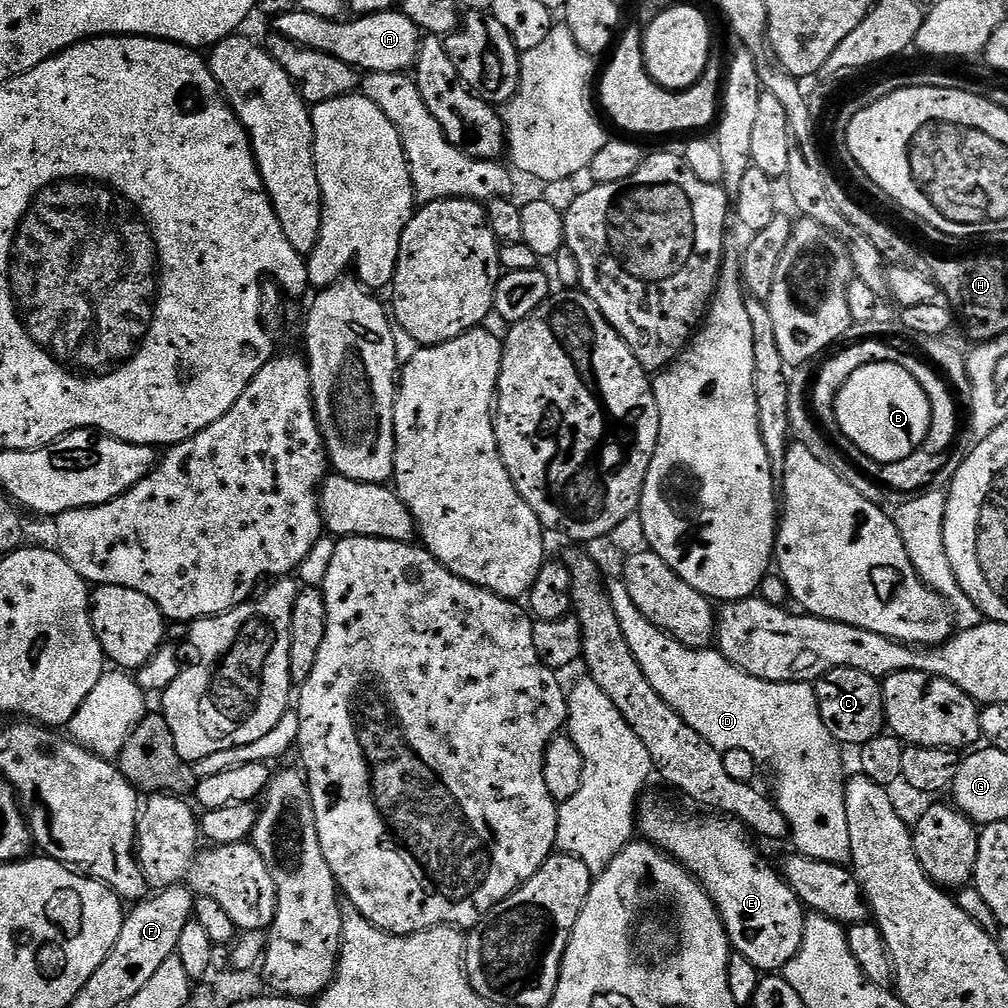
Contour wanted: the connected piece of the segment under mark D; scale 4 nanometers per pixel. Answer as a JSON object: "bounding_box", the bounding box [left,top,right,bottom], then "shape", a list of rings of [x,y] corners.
{"bounding_box":[607,578,852,865],"shape":[[[616,578],[613,584],[607,585],[608,597],[614,606],[614,614],[618,614],[618,622],[622,626],[622,634],[626,634],[626,642],[638,662],[642,666],[642,674],[658,690],[665,702],[680,715],[690,726],[690,730],[698,730],[710,746],[720,752],[730,750],[746,750],[757,762],[768,760],[770,767],[776,771],[776,792],[774,803],[782,810],[788,823],[790,844],[801,856],[809,856],[818,862],[847,865],[852,859],[850,850],[850,826],[846,823],[846,771],[844,760],[840,757],[841,745],[826,730],[826,722],[822,722],[822,714],[818,714],[818,698],[816,689],[811,683],[779,684],[766,682],[762,678],[754,678],[741,668],[735,668],[718,650],[701,650],[687,648],[678,643],[673,636],[668,636],[661,628],[656,628],[642,615],[638,606],[634,606],[634,598],[630,598],[630,590],[626,590],[623,579]]]}

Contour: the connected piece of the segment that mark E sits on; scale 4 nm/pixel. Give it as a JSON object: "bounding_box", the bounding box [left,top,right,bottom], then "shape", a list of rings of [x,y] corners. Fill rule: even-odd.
{"bounding_box":[638,804,806,974],"shape":[[[648,804],[639,809],[638,828],[647,843],[655,844],[661,852],[667,852],[683,868],[695,876],[696,881],[708,893],[724,923],[728,943],[741,952],[761,974],[776,974],[785,968],[802,946],[806,909],[794,894],[794,890],[784,881],[783,875],[776,872],[748,845],[749,833],[743,824],[732,818],[721,818],[716,814],[704,814],[699,820],[696,816],[683,816],[668,804]]]}

